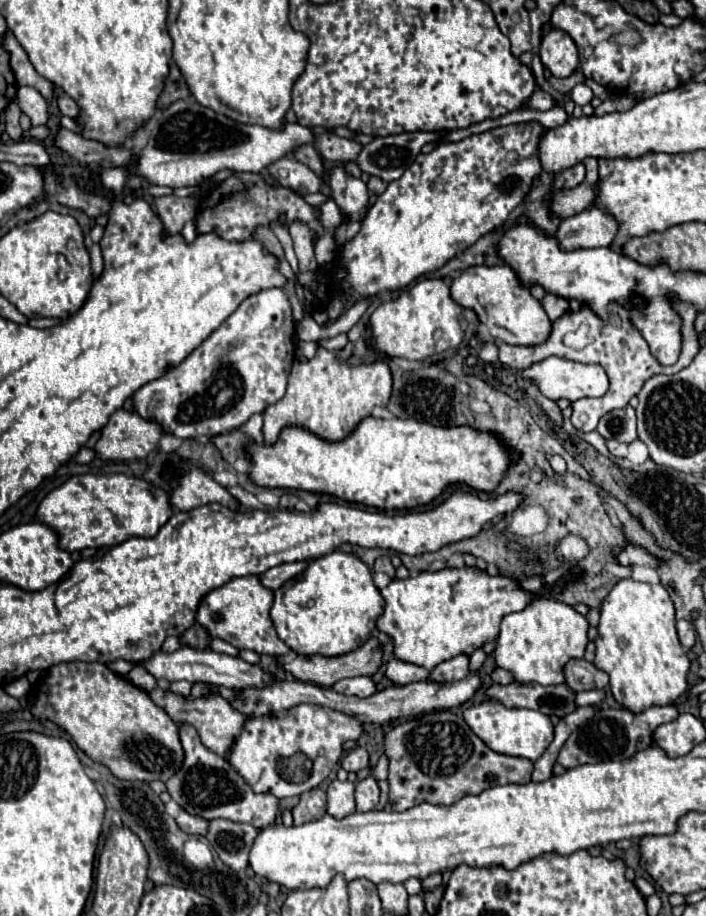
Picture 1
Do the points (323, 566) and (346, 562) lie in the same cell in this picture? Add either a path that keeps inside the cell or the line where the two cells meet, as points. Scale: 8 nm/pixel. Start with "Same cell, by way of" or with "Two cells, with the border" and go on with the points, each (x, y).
Same cell, by way of (344, 557)

